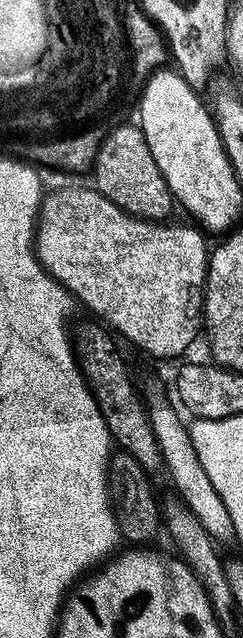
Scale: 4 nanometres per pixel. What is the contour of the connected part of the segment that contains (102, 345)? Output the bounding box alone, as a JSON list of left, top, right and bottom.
[71,322,165,477]

